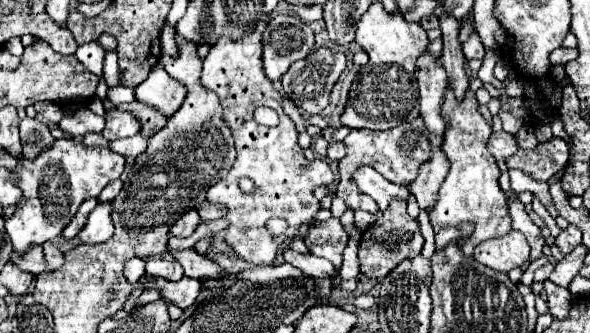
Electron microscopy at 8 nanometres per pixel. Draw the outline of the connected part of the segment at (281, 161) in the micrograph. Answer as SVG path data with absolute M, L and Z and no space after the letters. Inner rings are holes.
M252 32L252 34L246 34L244 38L240 40L230 40L230 38L220 38L208 52L208 56L204 58L204 68L202 68L202 76L200 76L200 82L204 88L212 90L218 94L220 98L220 106L224 110L224 122L228 124L228 128L232 130L232 138L236 142L236 162L234 166L230 168L228 176L216 184L212 184L212 188L208 188L208 200L214 202L214 204L224 204L226 206L226 214L224 218L230 222L228 228L224 230L224 242L246 262L250 264L274 264L276 258L278 258L278 252L282 250L286 238L290 236L296 236L300 226L310 218L310 214L318 214L320 212L320 202L316 200L316 196L312 194L316 186L322 186L322 184L332 184L334 182L334 172L330 170L328 162L324 160L306 160L304 154L302 154L302 148L298 144L298 132L294 128L294 122L290 120L290 116L284 114L282 110L282 96L280 92L272 86L272 82L264 76L262 72L262 36L258 32ZM256 106L270 106L274 108L278 114L280 114L280 124L270 128L270 126L260 126L254 122L254 108ZM240 178L250 178L254 180L254 184L262 190L258 194L244 194L238 186L238 180ZM274 216L280 216L284 220L288 220L288 226L290 230L282 236L270 236L264 228L266 220L274 218Z

